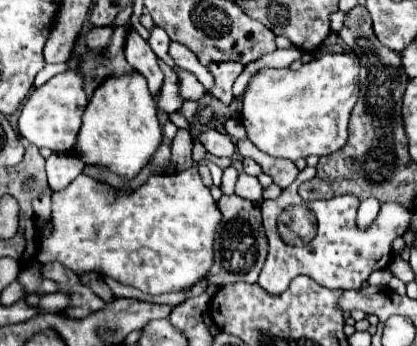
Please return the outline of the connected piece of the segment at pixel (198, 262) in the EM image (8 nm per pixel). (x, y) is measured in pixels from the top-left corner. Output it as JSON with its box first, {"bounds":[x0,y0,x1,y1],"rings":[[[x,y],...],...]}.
{"bounds":[38,168,222,296],"rings":[[[186,168],[182,172],[168,172],[160,176],[150,176],[140,188],[120,194],[106,182],[92,176],[80,174],[68,188],[52,192],[52,234],[40,242],[38,262],[60,262],[74,274],[100,272],[116,282],[134,286],[146,294],[158,296],[168,292],[190,290],[196,282],[204,280],[210,266],[214,264],[214,236],[222,222],[222,214],[210,194],[202,184],[198,168]]]}

